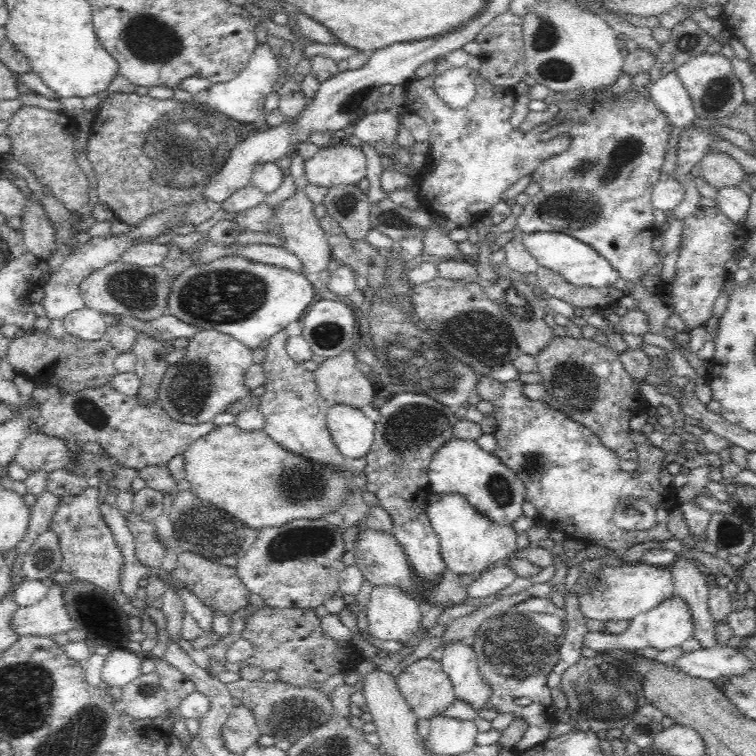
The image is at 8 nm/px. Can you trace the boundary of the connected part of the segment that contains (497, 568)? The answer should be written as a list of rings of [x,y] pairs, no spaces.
[[[496,563],[467,589],[467,598],[481,599],[508,588],[519,576],[510,566]]]

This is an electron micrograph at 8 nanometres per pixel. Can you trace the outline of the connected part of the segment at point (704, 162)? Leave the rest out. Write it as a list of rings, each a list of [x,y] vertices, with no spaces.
[[[710,152],[700,161],[700,175],[714,188],[738,186],[748,175],[742,165],[726,152]]]

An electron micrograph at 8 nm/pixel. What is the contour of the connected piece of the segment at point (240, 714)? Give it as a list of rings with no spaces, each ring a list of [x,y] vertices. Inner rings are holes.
[[[242,704],[234,707],[222,732],[226,748],[234,754],[243,754],[248,748],[258,745],[258,738],[262,735],[254,713]]]

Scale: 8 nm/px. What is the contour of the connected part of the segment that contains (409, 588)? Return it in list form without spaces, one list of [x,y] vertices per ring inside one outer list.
[[[366,529],[354,553],[355,565],[368,582],[376,586],[399,586],[413,597],[414,575],[405,551],[398,545],[394,536]]]

